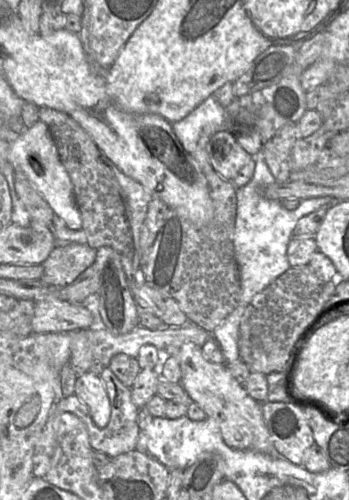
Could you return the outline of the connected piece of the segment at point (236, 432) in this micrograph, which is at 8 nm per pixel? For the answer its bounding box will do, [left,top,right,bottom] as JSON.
[164,342,278,456]

